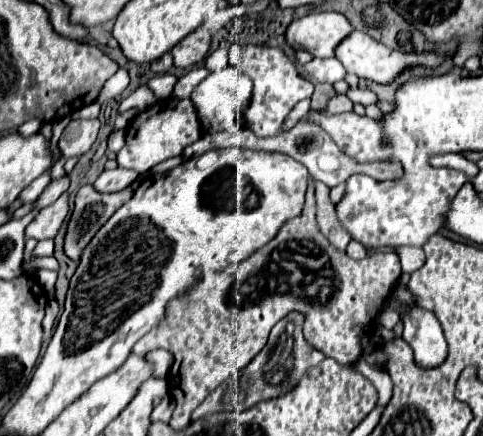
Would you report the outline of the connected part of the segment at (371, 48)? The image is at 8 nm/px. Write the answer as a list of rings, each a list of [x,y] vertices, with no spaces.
[[[355,30],[353,34],[349,34],[349,36],[337,46],[335,56],[337,56],[339,62],[345,66],[347,72],[351,72],[351,74],[355,74],[355,76],[359,76],[359,78],[365,78],[365,80],[373,80],[373,82],[377,82],[377,84],[391,84],[391,82],[395,82],[395,78],[397,78],[399,74],[403,74],[405,70],[415,68],[415,66],[425,66],[425,68],[429,68],[429,70],[435,70],[435,68],[439,68],[439,66],[443,64],[443,60],[445,60],[445,54],[441,54],[441,52],[421,52],[421,54],[411,52],[411,54],[405,54],[405,52],[401,52],[401,50],[389,50],[385,44],[381,44],[381,42],[373,40],[371,36],[367,36],[367,34],[363,34],[363,32],[357,32],[357,30]]]

